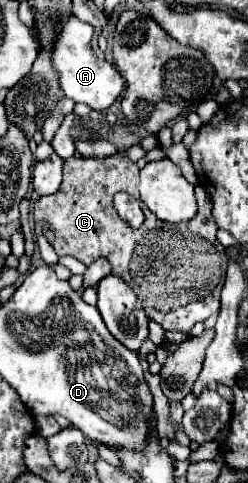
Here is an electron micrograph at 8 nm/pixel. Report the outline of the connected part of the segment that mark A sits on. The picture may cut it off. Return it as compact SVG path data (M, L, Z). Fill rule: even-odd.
M71 17L63 31L57 35L57 43L53 49L53 65L59 71L59 83L65 91L65 97L77 103L87 103L93 109L109 109L115 101L119 101L125 89L125 79L113 63L107 63L105 59L95 55L95 51L91 49L91 35L91 25Z

